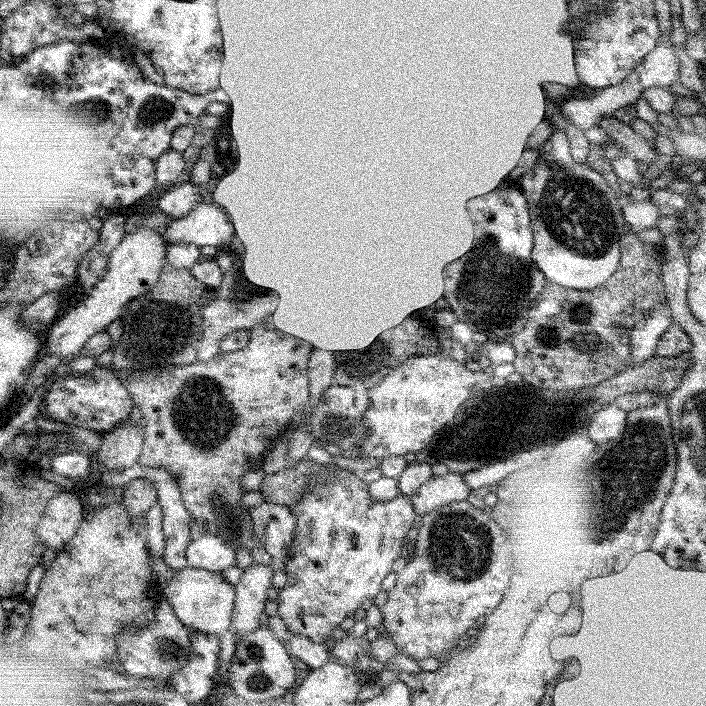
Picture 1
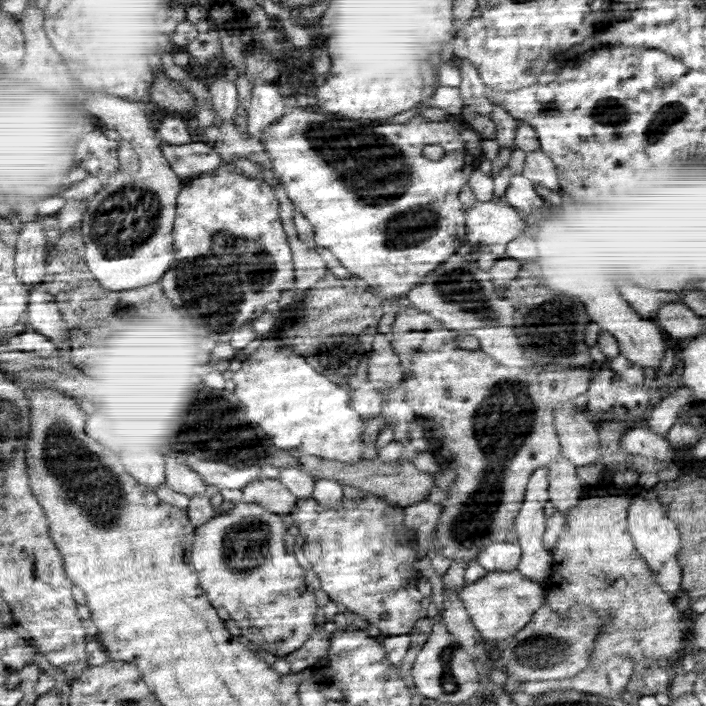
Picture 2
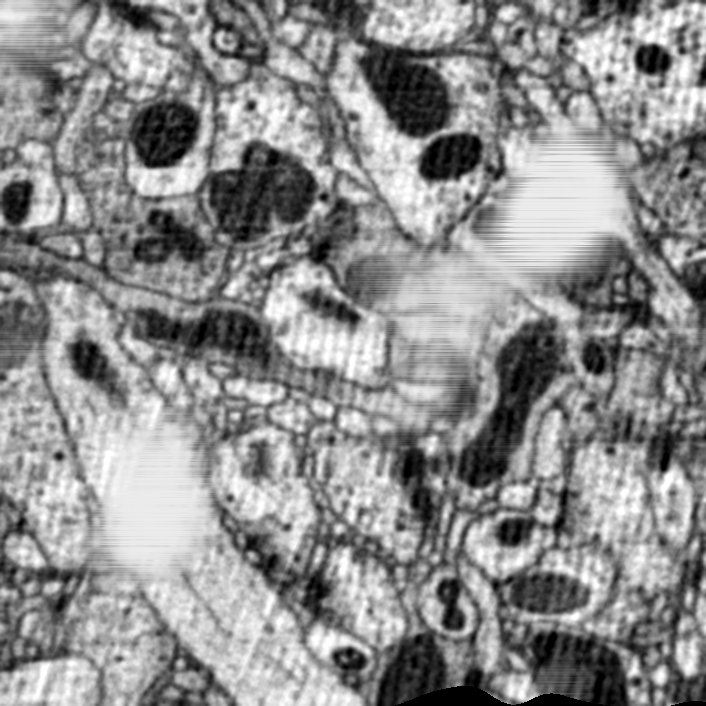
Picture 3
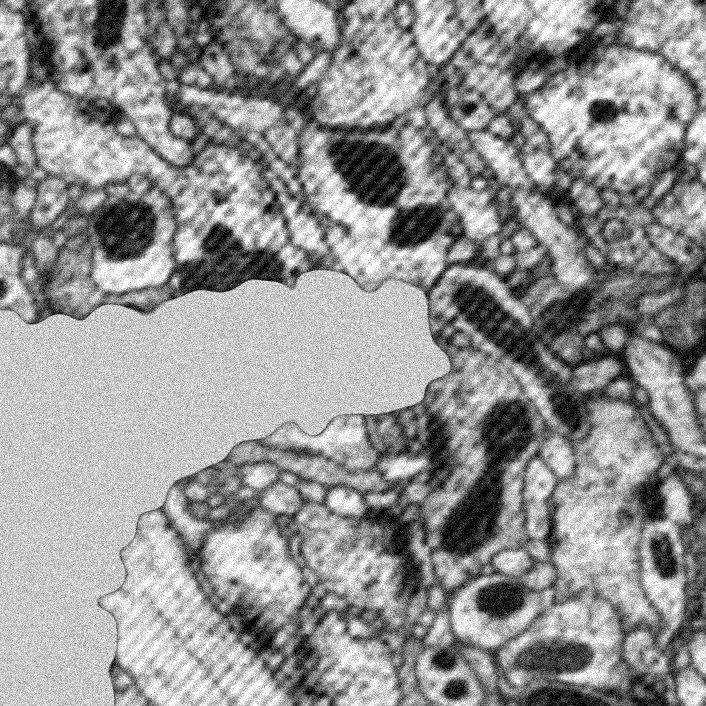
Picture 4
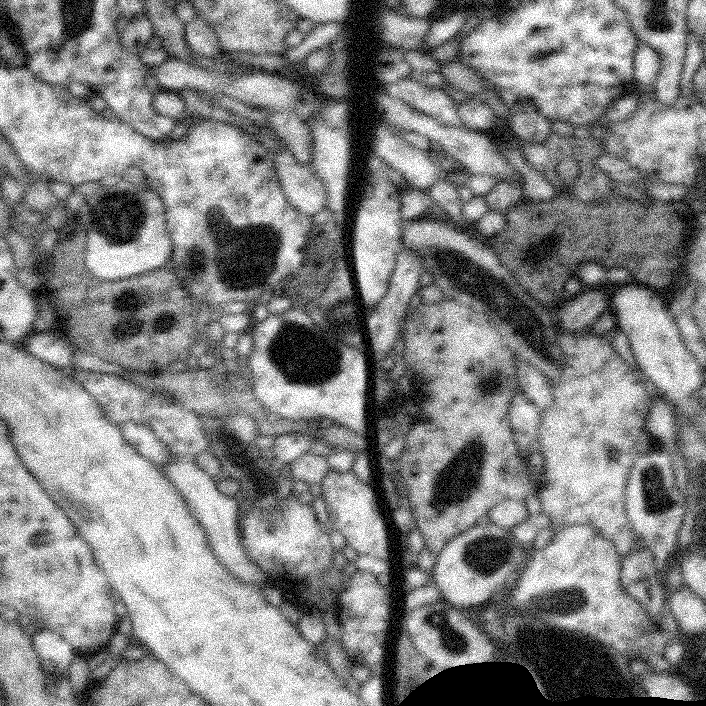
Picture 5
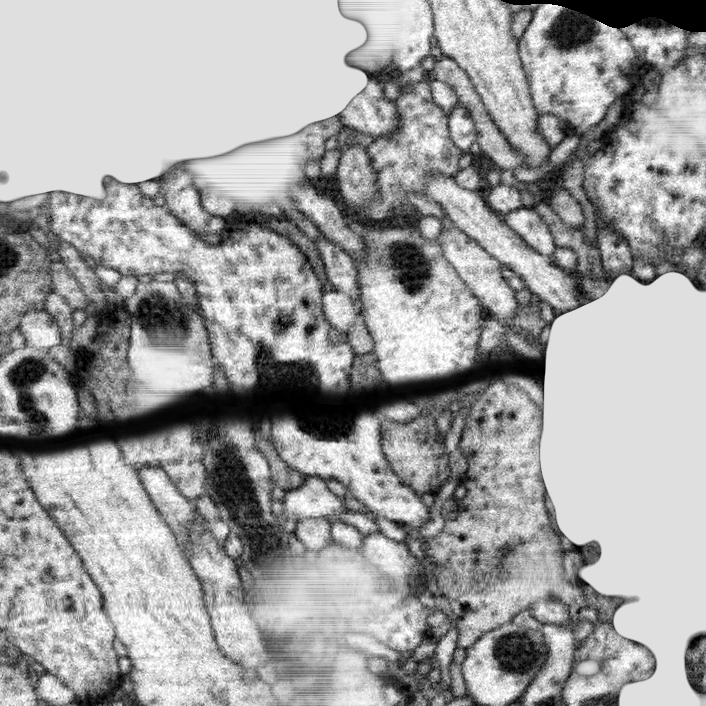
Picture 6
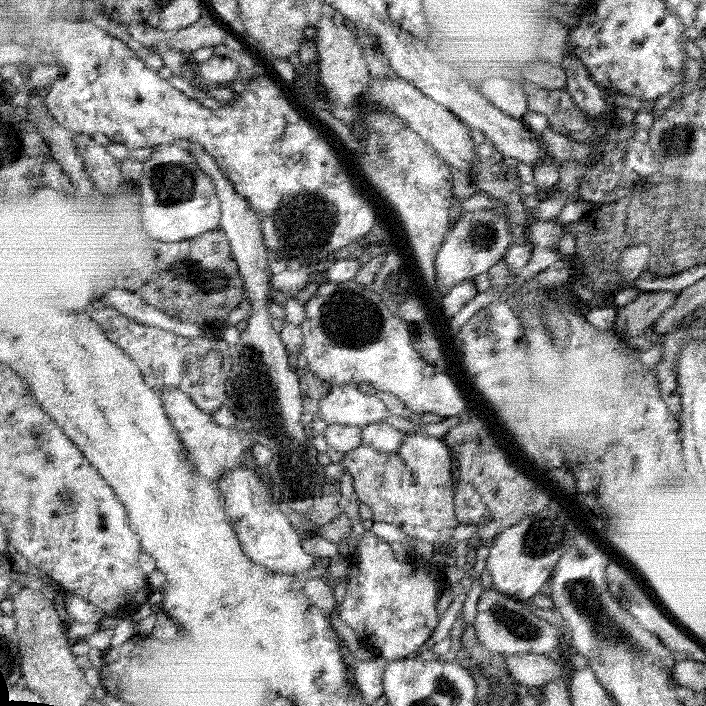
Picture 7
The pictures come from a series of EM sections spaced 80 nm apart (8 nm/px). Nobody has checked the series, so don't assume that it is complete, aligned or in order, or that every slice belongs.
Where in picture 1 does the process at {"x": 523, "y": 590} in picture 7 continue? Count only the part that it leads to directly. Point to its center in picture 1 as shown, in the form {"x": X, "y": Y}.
{"x": 201, "y": 599}

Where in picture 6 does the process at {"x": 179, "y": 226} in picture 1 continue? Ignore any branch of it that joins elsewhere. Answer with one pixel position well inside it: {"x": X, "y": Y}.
{"x": 486, "y": 276}

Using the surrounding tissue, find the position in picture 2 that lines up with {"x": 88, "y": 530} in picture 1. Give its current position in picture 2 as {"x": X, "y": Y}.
{"x": 617, "y": 530}

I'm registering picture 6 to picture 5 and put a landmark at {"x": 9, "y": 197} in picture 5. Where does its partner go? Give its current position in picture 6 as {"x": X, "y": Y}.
{"x": 55, "y": 271}

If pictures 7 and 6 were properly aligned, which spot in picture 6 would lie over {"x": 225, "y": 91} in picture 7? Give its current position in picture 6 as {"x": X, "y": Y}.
{"x": 220, "y": 228}

